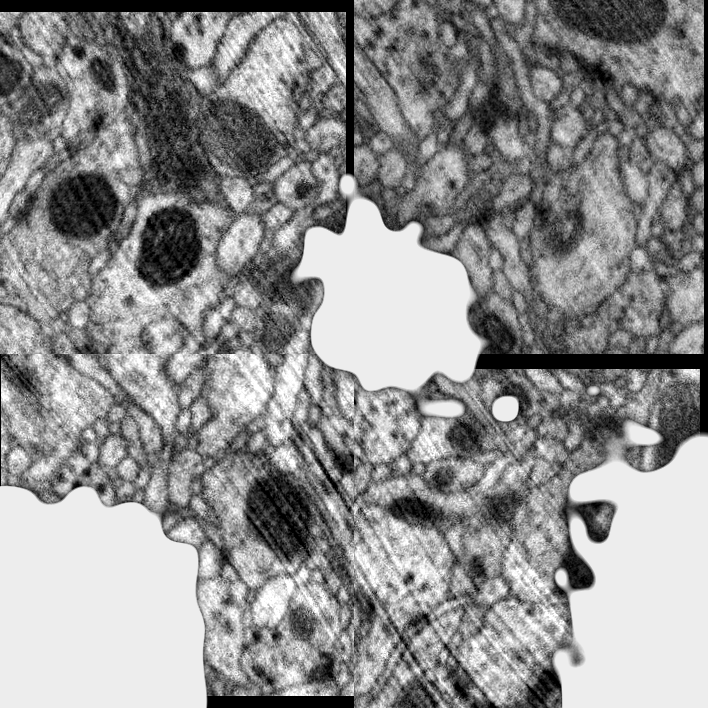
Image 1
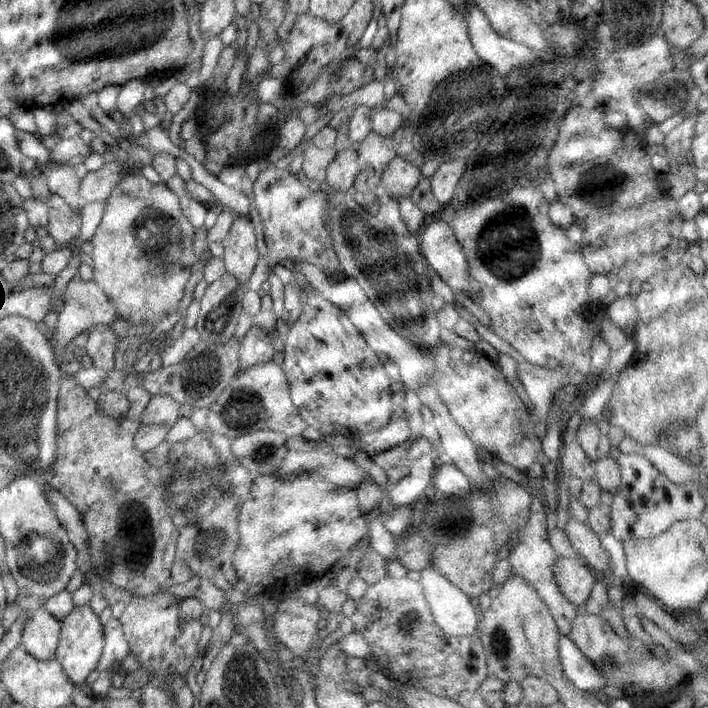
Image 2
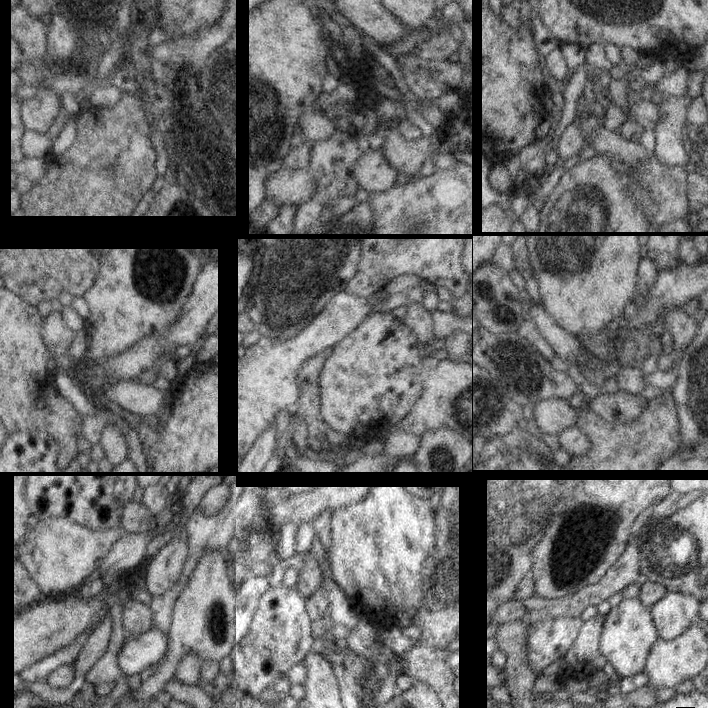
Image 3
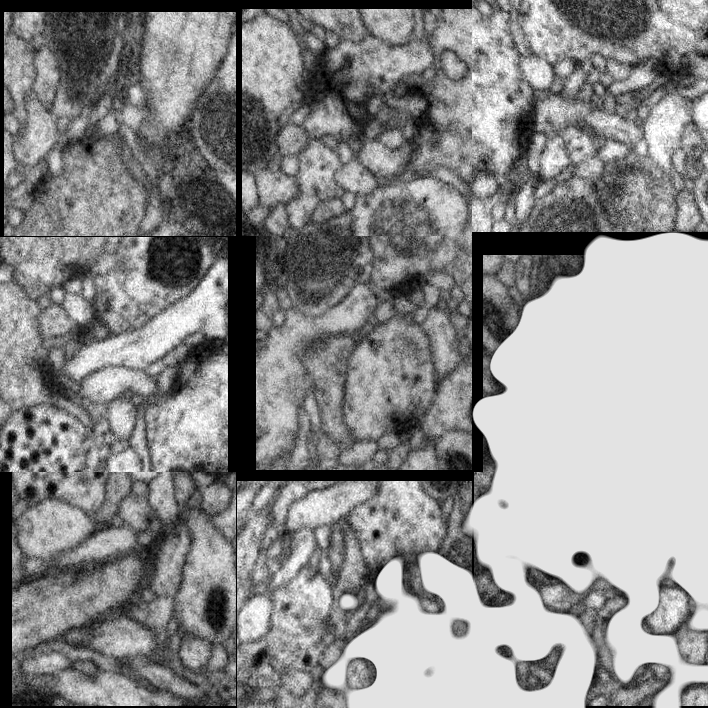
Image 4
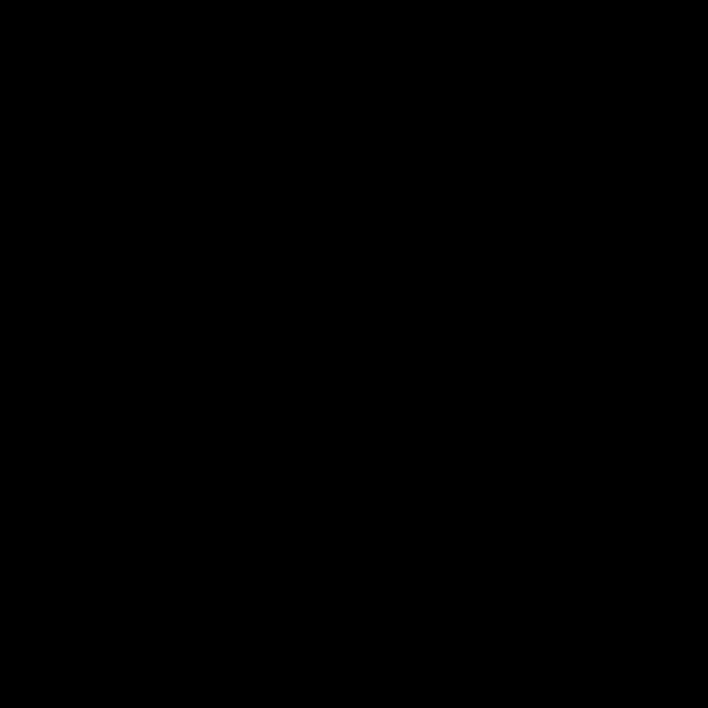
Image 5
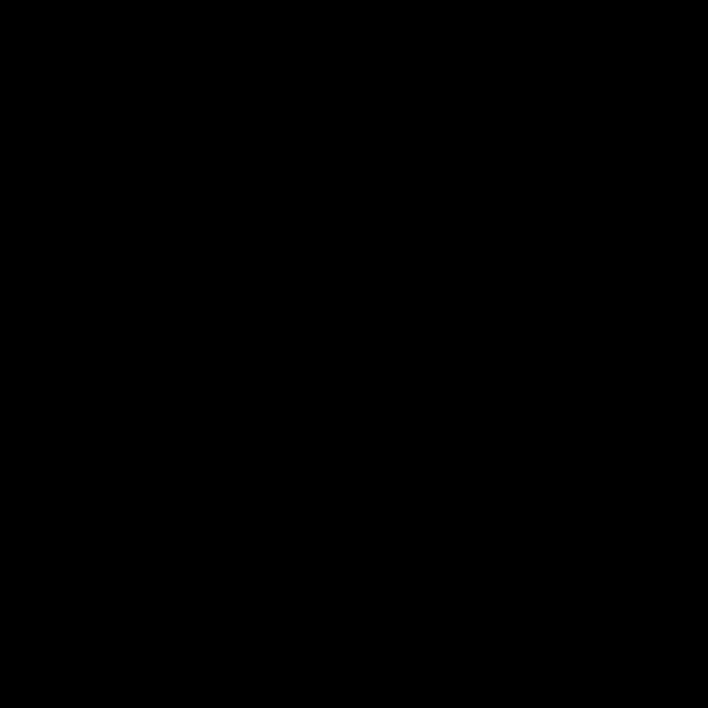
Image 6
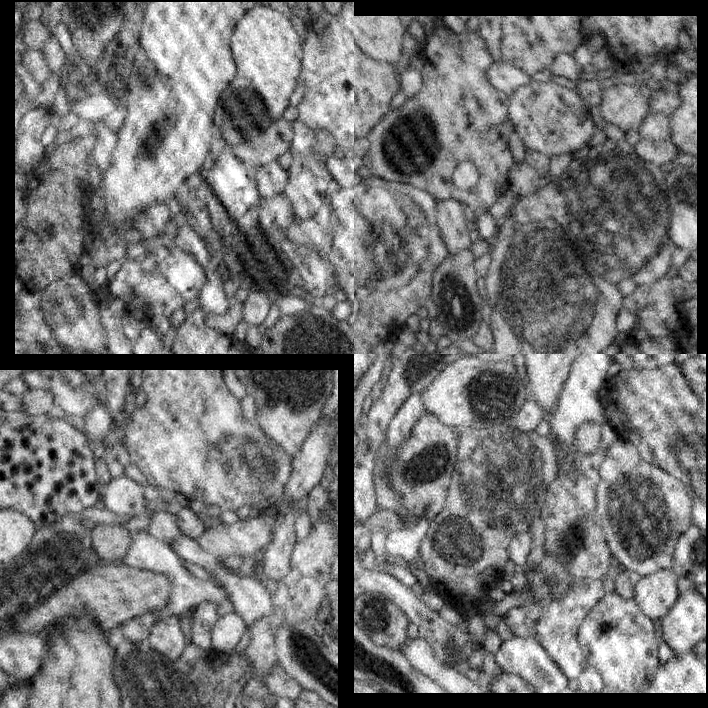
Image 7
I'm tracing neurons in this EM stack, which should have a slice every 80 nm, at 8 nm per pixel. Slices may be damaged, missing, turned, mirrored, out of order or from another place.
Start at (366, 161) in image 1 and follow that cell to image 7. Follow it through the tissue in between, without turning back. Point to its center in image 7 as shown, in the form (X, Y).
(350, 173)

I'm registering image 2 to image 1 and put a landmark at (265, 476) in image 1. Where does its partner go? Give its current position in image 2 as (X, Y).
(467, 489)

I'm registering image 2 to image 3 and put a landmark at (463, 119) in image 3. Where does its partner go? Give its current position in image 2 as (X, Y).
(278, 131)

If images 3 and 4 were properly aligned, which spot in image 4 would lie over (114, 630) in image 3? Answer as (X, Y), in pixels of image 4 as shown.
(110, 616)

